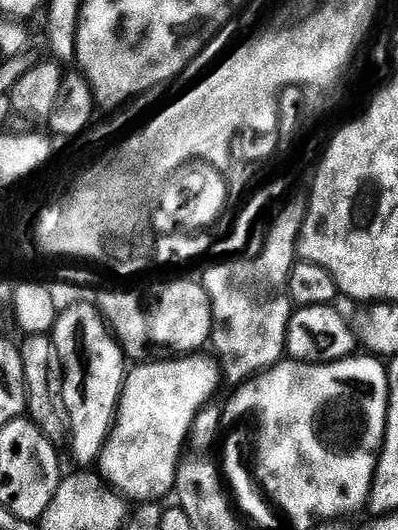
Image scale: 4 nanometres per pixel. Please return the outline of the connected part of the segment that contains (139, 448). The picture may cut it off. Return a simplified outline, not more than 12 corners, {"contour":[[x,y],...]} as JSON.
{"contour":[[193,353],[128,372],[99,471],[126,500],[174,490],[223,372]]}

